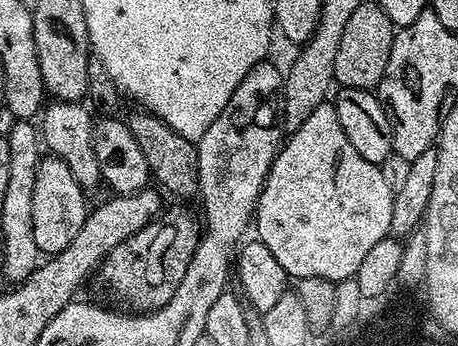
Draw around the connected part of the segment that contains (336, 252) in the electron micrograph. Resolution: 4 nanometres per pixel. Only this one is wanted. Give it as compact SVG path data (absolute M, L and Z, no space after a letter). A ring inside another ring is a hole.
M323 103L314 107L302 127L287 134L270 167L264 190L256 204L255 236L263 245L270 247L274 259L282 263L289 278L321 277L340 282L355 277L358 267L362 267L362 259L366 259L374 243L389 236L392 227L394 185L384 178L384 171L354 151L354 143L346 139L346 131L342 131L342 123L338 123L335 104Z

